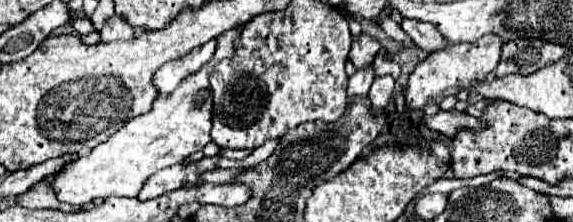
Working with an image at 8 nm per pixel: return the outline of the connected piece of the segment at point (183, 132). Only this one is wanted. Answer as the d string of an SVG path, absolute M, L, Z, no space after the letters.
M240 26L220 34L216 38L218 46L212 60L200 68L196 74L186 78L176 92L168 98L156 98L152 112L144 116L136 116L136 120L128 120L120 132L110 136L106 142L98 144L94 150L78 158L76 162L68 164L60 176L54 178L54 192L60 202L68 204L88 204L98 198L108 196L138 196L144 182L162 168L182 162L190 154L202 150L210 142L210 128L212 128L212 88L208 76L212 68L232 56L236 36L240 36Z

